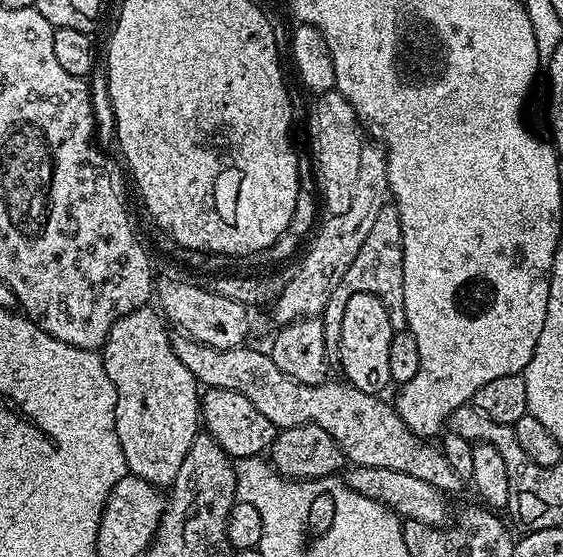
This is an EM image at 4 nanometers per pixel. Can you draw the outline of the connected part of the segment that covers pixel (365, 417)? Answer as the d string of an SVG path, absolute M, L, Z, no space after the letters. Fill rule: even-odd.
M181 333L175 334L172 342L176 357L180 357L182 364L188 368L188 373L192 373L192 377L197 379L203 388L228 389L232 393L240 393L240 397L248 397L248 401L252 401L252 405L256 405L256 409L260 409L260 413L264 413L264 417L268 417L268 421L272 421L275 428L295 427L309 423L320 425L320 429L324 429L324 433L331 435L342 446L343 456L355 467L396 469L408 473L412 477L420 477L420 481L428 481L432 485L436 485L441 491L446 492L447 496L454 497L461 493L464 481L460 477L456 477L456 472L452 470L452 465L448 465L441 450L437 446L432 447L425 443L427 441L425 438L413 435L408 429L408 425L404 425L397 410L391 404L389 407L385 403L385 398L369 395L342 381L304 385L300 381L288 377L288 373L280 373L280 369L276 369L276 365L265 350L253 351L250 345L232 349L216 349L203 343L197 343L189 335Z

